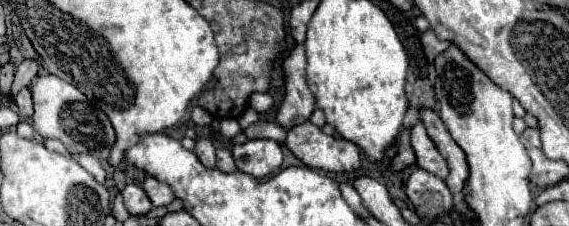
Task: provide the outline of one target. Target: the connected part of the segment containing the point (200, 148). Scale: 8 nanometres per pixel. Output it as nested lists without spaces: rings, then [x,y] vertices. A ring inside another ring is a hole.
[[[200,138],[200,140],[196,140],[194,152],[196,152],[196,156],[200,158],[200,162],[202,162],[204,166],[210,166],[210,168],[216,166],[216,154],[214,154],[216,150],[214,150],[214,144],[212,144],[210,138]]]

